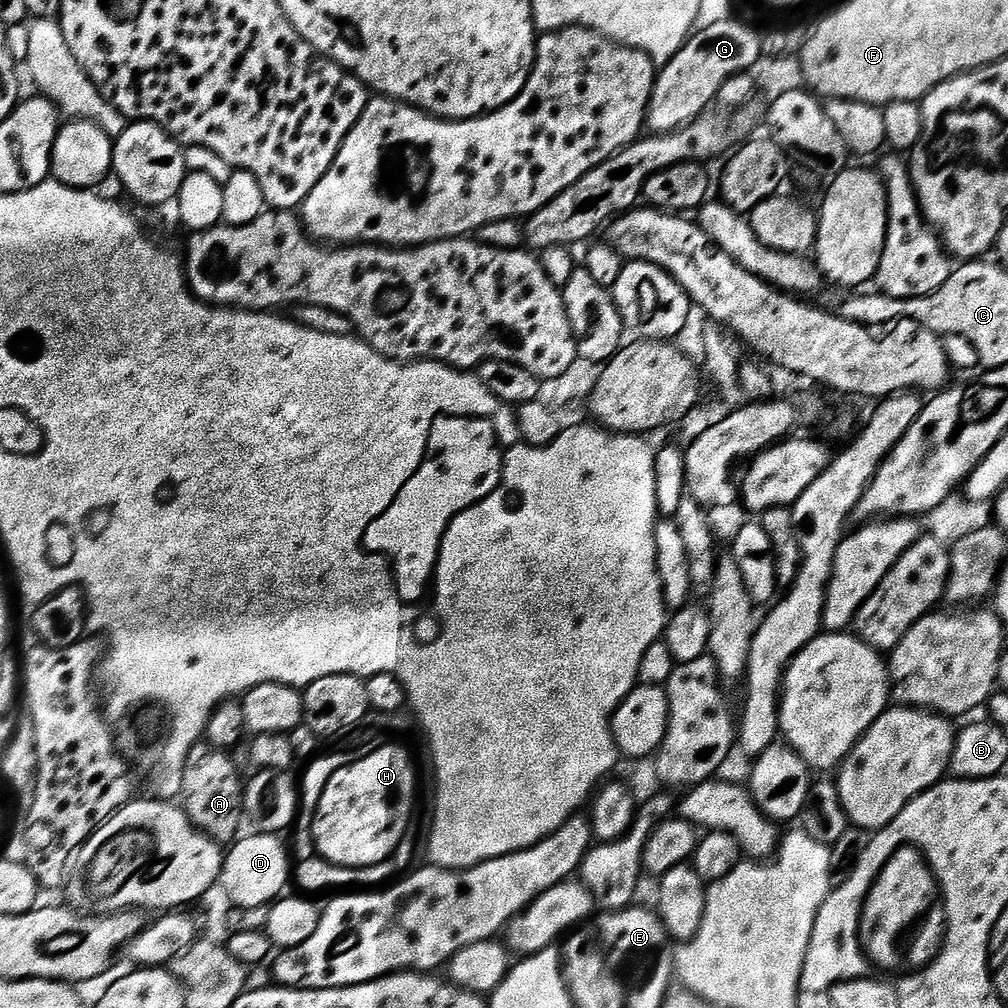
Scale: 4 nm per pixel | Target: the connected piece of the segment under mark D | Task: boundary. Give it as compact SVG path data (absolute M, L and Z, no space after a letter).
M276 834L255 835L241 835L227 849L224 871L220 874L219 883L222 888L224 884L225 894L237 908L262 908L271 905L285 891L283 888L290 884L290 852L289 849L288 852L284 849L284 844L280 841L283 839Z

